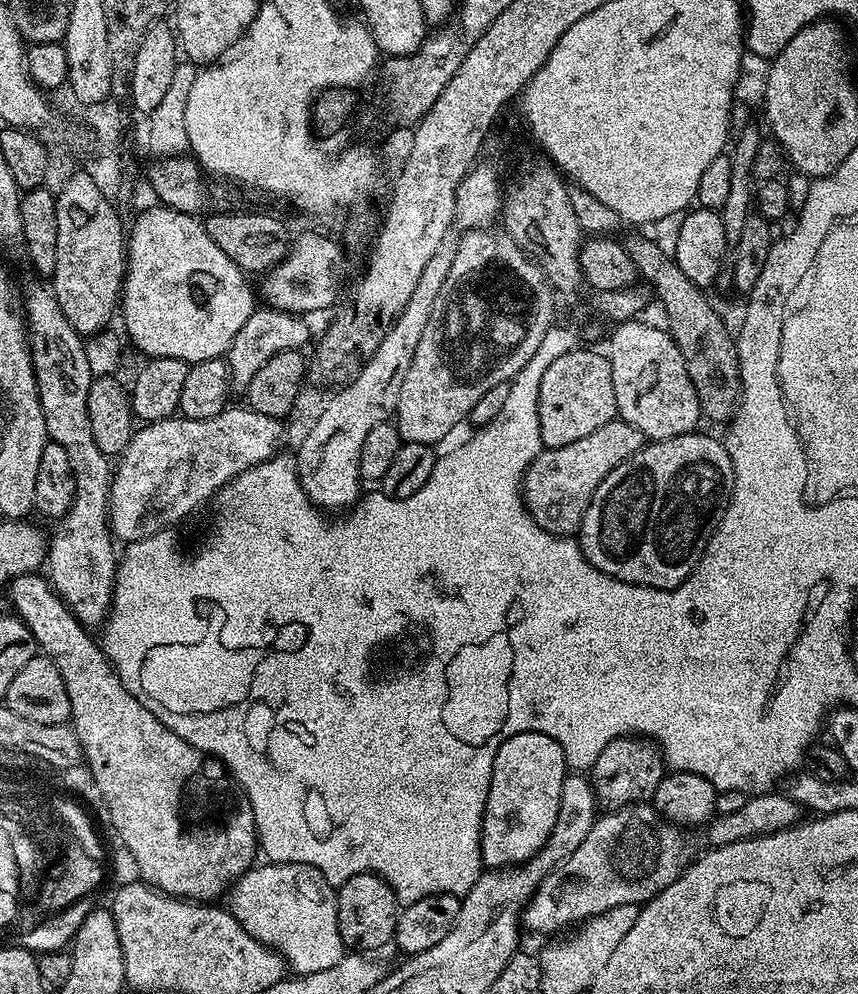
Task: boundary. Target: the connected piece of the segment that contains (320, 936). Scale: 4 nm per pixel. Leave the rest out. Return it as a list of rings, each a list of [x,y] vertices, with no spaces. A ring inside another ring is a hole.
[[[260,862],[248,869],[243,876],[233,883],[226,896],[226,907],[231,912],[232,917],[243,926],[246,934],[250,934],[258,942],[264,944],[265,948],[272,948],[273,951],[280,953],[284,957],[285,965],[293,973],[305,976],[306,974],[318,974],[318,970],[330,970],[334,962],[341,960],[346,955],[346,949],[342,942],[342,934],[338,930],[338,906],[336,905],[337,889],[326,882],[326,878],[314,866],[309,864],[274,864],[271,862]]]

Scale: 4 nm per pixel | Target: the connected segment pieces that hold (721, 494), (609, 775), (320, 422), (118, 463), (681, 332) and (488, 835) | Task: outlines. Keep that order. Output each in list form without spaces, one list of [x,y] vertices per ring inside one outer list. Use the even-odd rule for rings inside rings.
[[[699,431],[687,432],[674,438],[645,443],[644,447],[639,448],[630,459],[623,460],[617,468],[610,470],[610,474],[606,474],[606,478],[602,478],[598,490],[594,490],[594,494],[582,514],[578,533],[580,549],[590,562],[590,566],[602,570],[602,574],[613,576],[616,580],[627,584],[641,584],[647,588],[677,588],[692,573],[694,566],[702,558],[732,494],[732,463],[728,457],[728,451],[724,449],[723,443],[717,437],[715,440],[712,436],[700,435]]]
[[[620,736],[607,744],[590,769],[592,789],[601,809],[628,808],[631,804],[651,801],[658,782],[666,774],[664,756],[653,741],[643,736]]]
[[[452,238],[444,239],[434,250],[422,270],[422,278],[418,278],[418,286],[414,286],[414,294],[410,294],[410,302],[406,302],[399,316],[377,339],[376,348],[361,363],[356,375],[339,390],[333,391],[336,393],[317,414],[312,429],[305,434],[304,441],[300,444],[300,449],[295,449],[296,472],[300,475],[300,485],[317,508],[348,510],[361,499],[362,442],[366,442],[366,434],[370,434],[374,426],[389,423],[393,419],[398,406],[398,394],[402,394],[406,370],[410,370],[410,362],[414,362],[418,338],[422,338],[422,330],[426,330],[426,322],[430,322],[430,310],[434,302],[438,302],[438,294],[442,294],[442,282],[446,282],[446,274],[450,274],[455,253],[456,240]]]
[[[229,406],[223,412],[214,414],[214,418],[202,418],[201,420],[186,420],[183,418],[169,418],[166,420],[157,420],[155,422],[145,423],[143,426],[137,427],[133,431],[130,442],[126,446],[126,450],[118,457],[114,464],[112,474],[112,493],[108,499],[108,523],[112,529],[112,535],[117,541],[131,542],[133,540],[145,540],[148,536],[153,536],[159,532],[171,529],[171,524],[176,524],[179,520],[184,520],[203,500],[211,501],[220,489],[225,488],[230,481],[238,474],[242,474],[246,470],[250,470],[254,466],[258,466],[262,462],[266,462],[270,457],[277,455],[281,451],[280,443],[284,440],[284,427],[281,421],[274,418],[266,418],[264,414],[258,414],[247,406],[235,408]]]
[[[632,236],[629,240],[625,239],[623,245],[626,254],[630,254],[630,262],[634,262],[639,279],[651,289],[658,304],[664,307],[664,316],[668,319],[666,331],[686,361],[690,382],[698,394],[701,417],[721,425],[731,421],[740,403],[740,359],[733,333],[728,333],[723,318],[704,297],[707,295],[696,288],[694,282],[682,274],[682,270],[678,270],[675,259],[669,253],[667,256],[650,237]]]
[[[516,732],[513,736],[506,738],[502,742],[502,746],[498,746],[496,757],[492,763],[492,777],[490,778],[490,790],[486,798],[486,810],[484,811],[484,821],[482,822],[482,830],[480,831],[480,859],[485,869],[494,868],[511,868],[525,863],[538,854],[538,850],[542,850],[542,846],[548,839],[552,837],[554,830],[554,822],[558,822],[558,806],[562,798],[562,782],[566,775],[566,765],[564,762],[564,751],[558,742],[554,742],[554,738],[550,738],[546,734],[538,734],[537,732]]]

